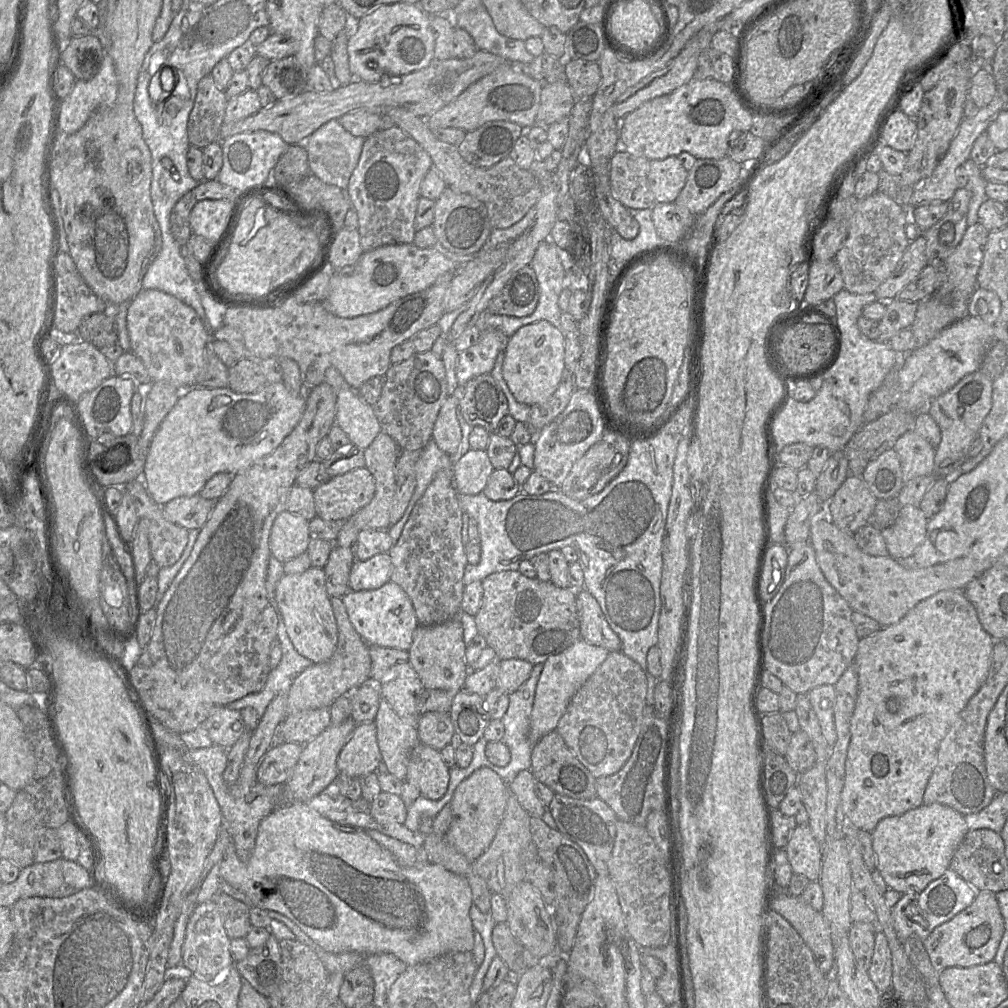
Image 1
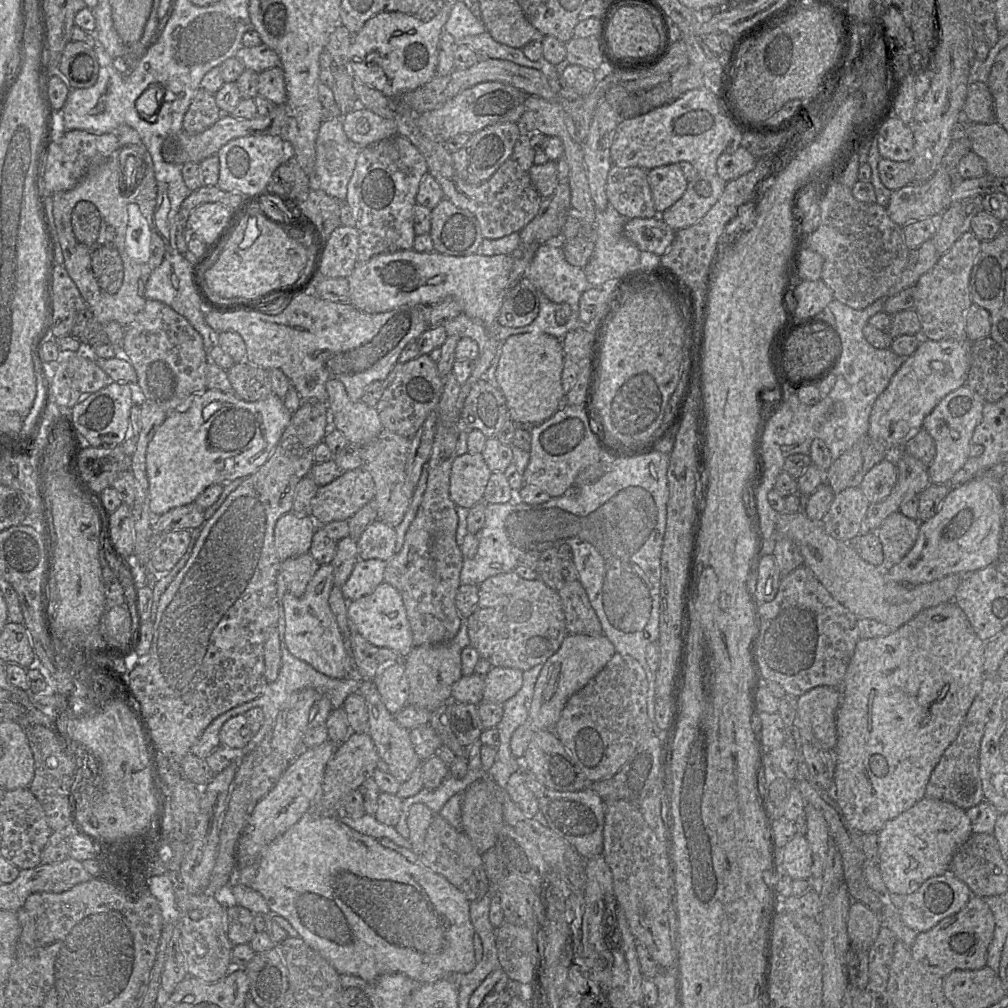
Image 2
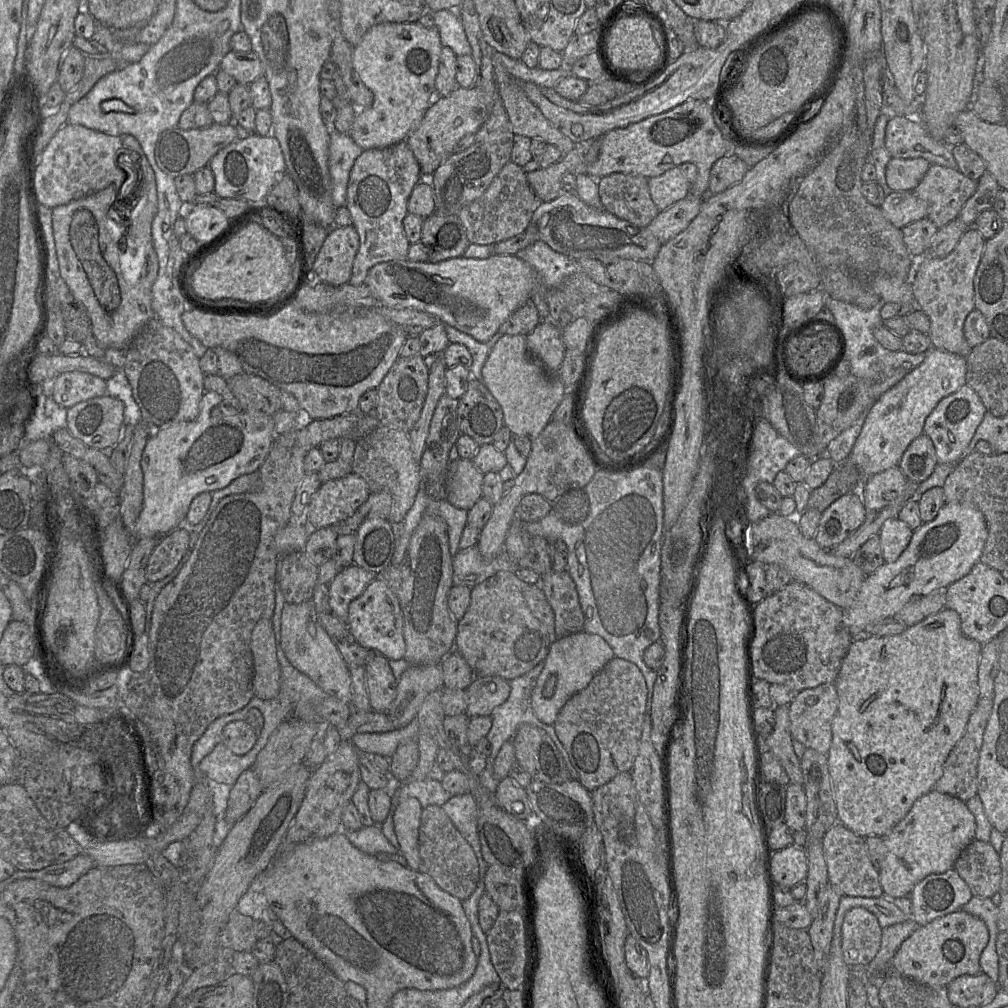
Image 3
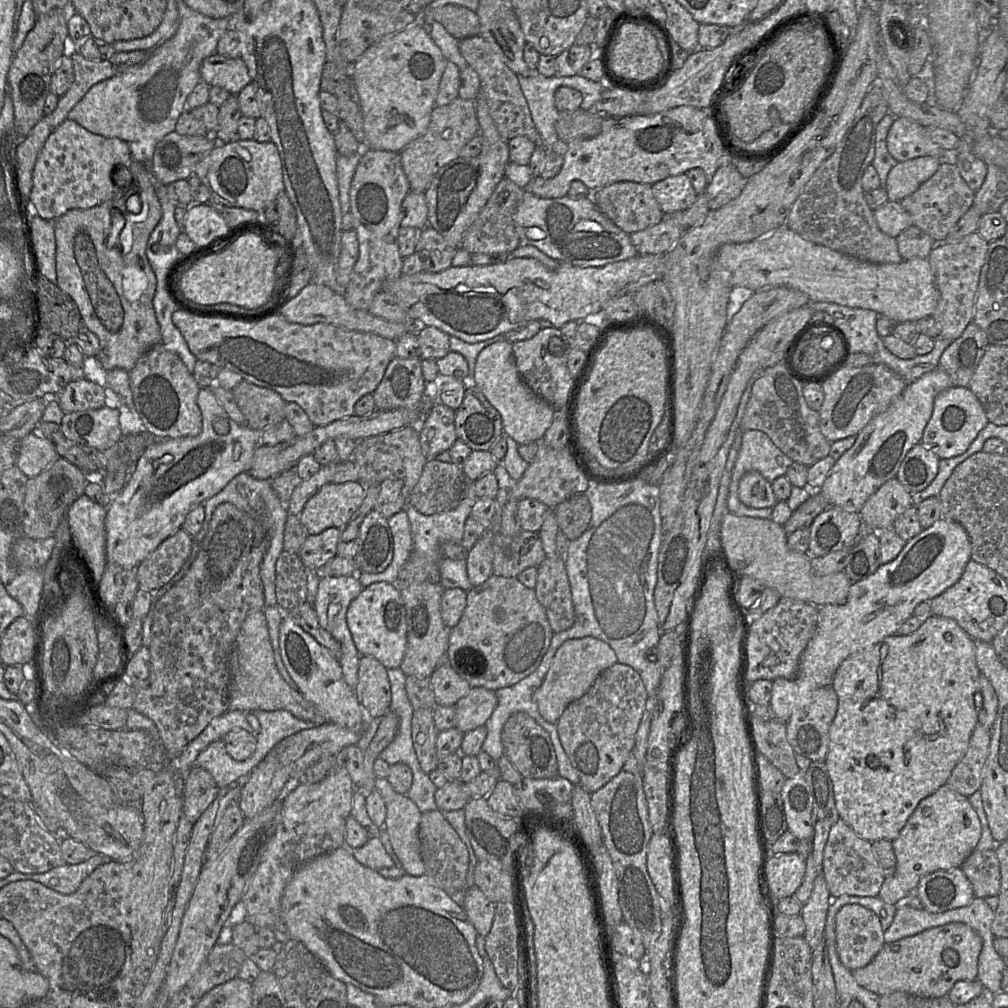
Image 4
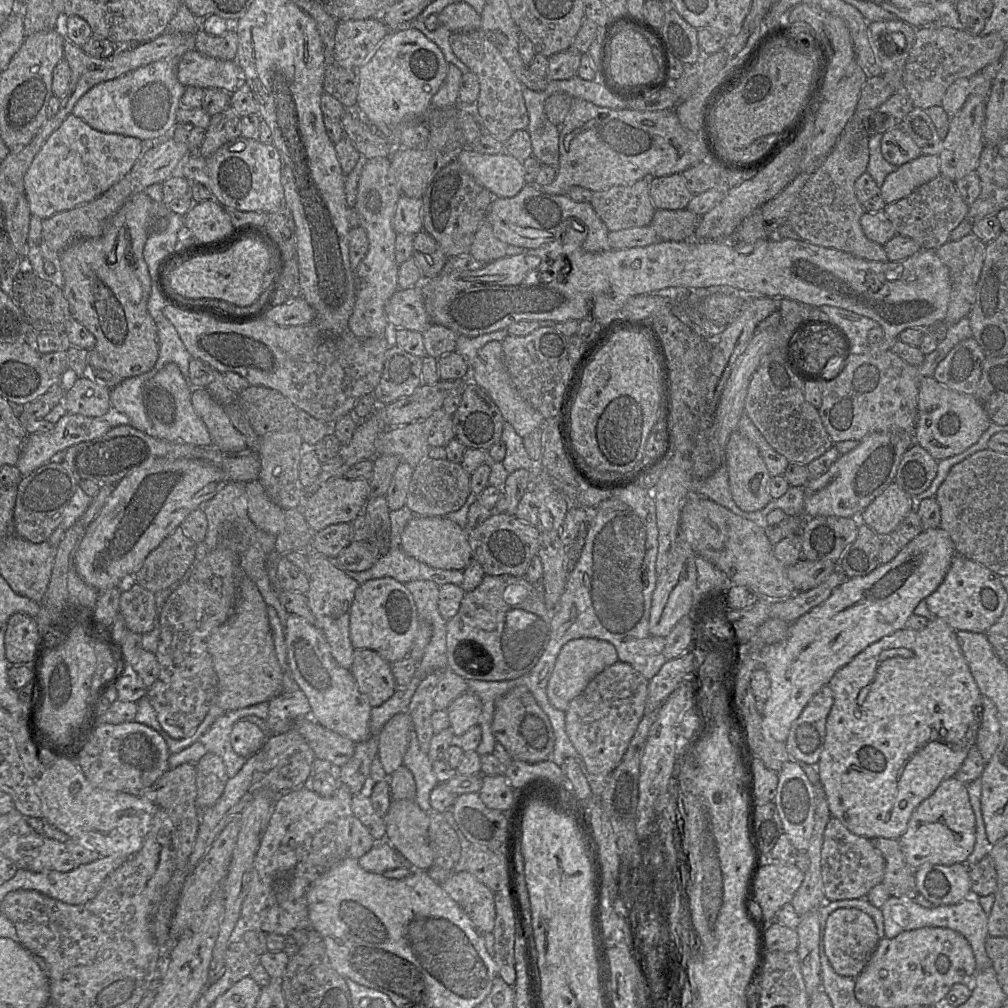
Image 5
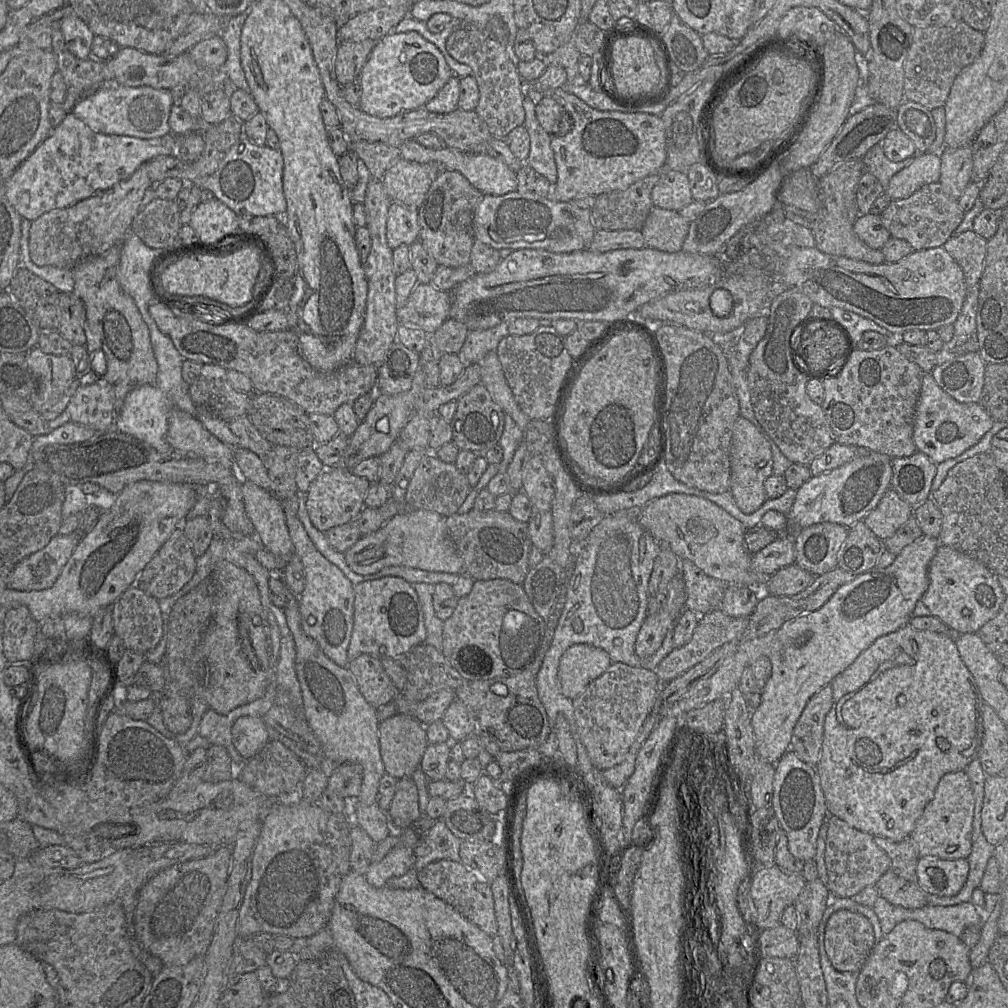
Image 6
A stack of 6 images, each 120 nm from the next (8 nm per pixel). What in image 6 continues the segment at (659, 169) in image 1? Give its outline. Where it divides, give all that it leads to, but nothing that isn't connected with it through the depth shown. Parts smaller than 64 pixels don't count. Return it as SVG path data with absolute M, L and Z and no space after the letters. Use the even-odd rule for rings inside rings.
M668 171L660 174L660 179L651 192L654 207L677 212L693 201L685 172Z

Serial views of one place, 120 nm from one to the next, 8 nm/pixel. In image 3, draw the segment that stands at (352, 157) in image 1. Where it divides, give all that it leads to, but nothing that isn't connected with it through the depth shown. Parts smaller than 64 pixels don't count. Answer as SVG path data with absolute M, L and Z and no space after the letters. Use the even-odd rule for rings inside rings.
M334 129L330 132L329 172L332 181L332 199L336 208L346 206L350 171L355 160L364 150L349 134Z

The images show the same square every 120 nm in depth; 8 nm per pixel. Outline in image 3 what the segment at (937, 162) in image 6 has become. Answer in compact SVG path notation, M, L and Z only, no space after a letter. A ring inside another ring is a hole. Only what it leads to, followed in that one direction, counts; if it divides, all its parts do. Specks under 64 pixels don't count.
M891 158L886 167L886 181L893 191L913 191L931 163L924 158Z

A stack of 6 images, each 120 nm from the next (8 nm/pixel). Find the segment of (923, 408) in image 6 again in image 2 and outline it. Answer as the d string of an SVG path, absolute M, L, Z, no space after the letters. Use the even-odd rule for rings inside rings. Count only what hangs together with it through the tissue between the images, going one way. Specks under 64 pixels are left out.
M966 384L947 394L923 421L923 428L933 438L936 454L928 467L930 483L946 484L960 470L969 456L971 438L982 419L985 400Z

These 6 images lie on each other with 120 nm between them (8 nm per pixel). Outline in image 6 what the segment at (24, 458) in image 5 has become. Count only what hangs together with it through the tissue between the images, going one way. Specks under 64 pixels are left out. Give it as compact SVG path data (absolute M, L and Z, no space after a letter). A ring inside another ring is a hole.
M69 421L55 428L48 434L34 437L32 451L39 450L51 444L74 444L93 439L98 433L85 425Z

